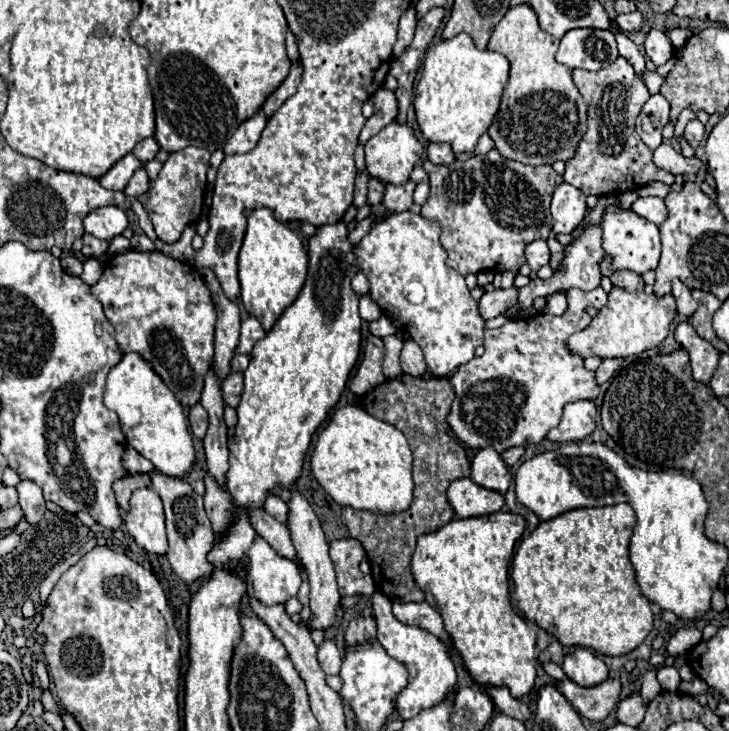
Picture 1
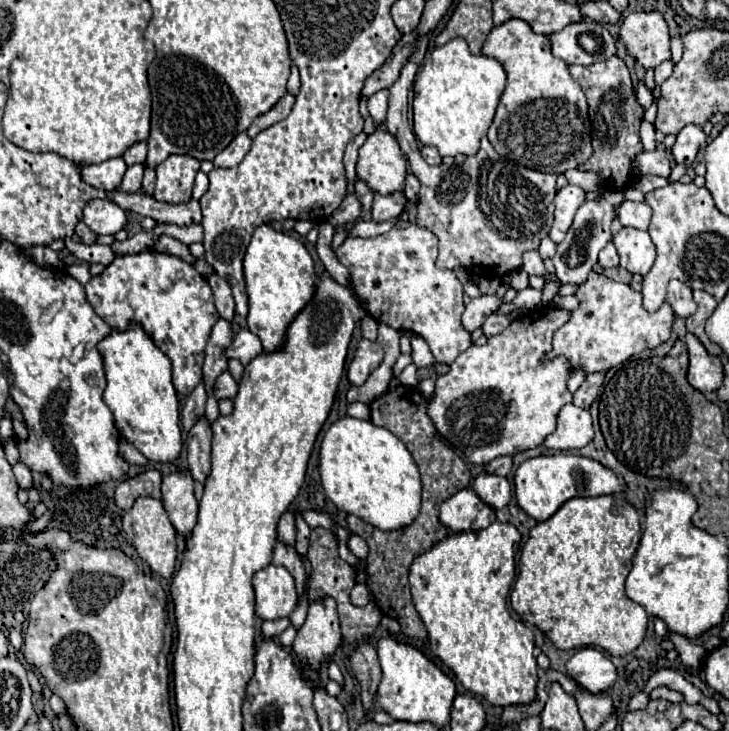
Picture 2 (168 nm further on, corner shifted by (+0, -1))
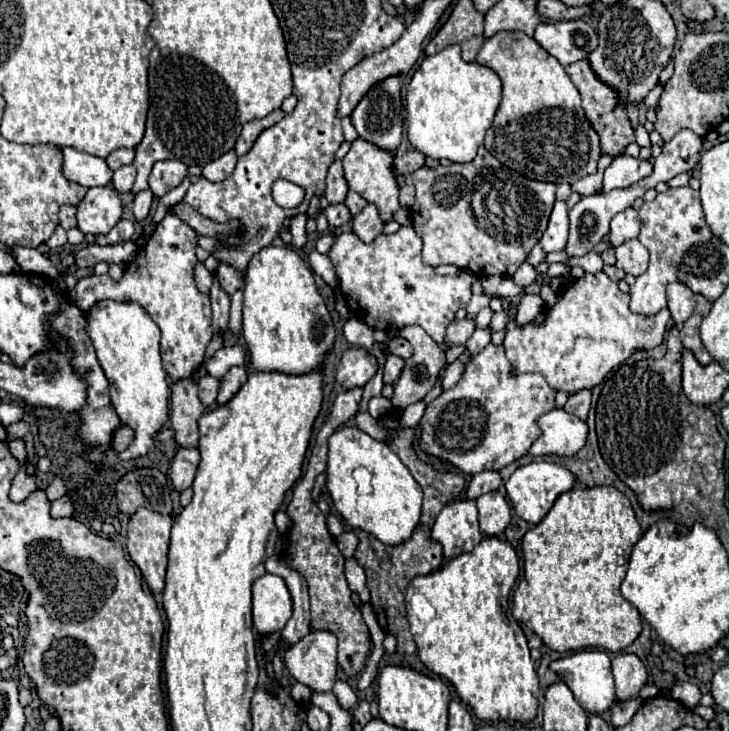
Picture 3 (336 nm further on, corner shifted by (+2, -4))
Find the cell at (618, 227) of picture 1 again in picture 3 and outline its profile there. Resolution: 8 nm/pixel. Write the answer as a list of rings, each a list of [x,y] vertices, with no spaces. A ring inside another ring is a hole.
[[[632,238],[624,244],[616,246],[616,268],[622,268],[626,274],[640,276],[648,268],[648,250],[640,244],[640,240]]]

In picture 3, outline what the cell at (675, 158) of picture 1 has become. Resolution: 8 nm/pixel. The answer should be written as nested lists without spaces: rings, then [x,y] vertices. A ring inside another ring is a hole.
[[[616,156],[614,162],[604,172],[602,192],[610,192],[614,188],[628,188],[630,184],[652,174],[652,164],[648,160],[632,158],[632,156]]]

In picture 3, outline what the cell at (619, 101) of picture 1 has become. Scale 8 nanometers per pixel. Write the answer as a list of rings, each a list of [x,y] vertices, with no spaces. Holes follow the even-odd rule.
[[[580,60],[576,64],[566,66],[566,72],[570,76],[570,80],[574,82],[574,86],[580,90],[582,96],[582,108],[586,112],[586,118],[590,120],[592,128],[598,132],[600,136],[600,146],[602,146],[602,154],[610,154],[610,156],[620,156],[624,154],[626,146],[632,144],[636,140],[634,130],[630,126],[630,120],[626,116],[626,108],[622,104],[622,98],[618,94],[616,88],[612,88],[610,84],[602,82],[596,72],[592,70],[588,60]]]

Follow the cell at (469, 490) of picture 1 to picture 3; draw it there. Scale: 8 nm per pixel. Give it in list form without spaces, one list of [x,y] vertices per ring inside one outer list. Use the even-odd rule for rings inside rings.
[[[454,500],[442,508],[432,526],[432,538],[444,546],[444,556],[470,552],[484,534],[478,528],[474,500]]]

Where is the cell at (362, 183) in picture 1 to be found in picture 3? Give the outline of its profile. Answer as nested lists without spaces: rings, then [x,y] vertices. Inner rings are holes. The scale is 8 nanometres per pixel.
[[[332,204],[324,210],[324,214],[326,214],[332,228],[340,228],[352,220],[352,214],[344,204]]]

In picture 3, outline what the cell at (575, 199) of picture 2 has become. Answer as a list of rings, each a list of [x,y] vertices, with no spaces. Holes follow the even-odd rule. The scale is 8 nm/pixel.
[[[556,200],[554,210],[550,214],[548,228],[540,238],[540,244],[544,252],[560,252],[564,250],[566,240],[568,240],[568,208],[566,208],[566,202]]]

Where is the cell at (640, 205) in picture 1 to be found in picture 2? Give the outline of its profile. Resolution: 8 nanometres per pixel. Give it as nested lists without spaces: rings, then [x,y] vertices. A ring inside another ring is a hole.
[[[624,201],[620,205],[620,213],[618,219],[622,223],[622,227],[634,227],[640,231],[646,231],[650,225],[650,217],[652,211],[646,203],[634,203],[634,201]]]

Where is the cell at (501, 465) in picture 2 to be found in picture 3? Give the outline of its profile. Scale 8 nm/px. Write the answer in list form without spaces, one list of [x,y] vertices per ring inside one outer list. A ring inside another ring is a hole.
[[[484,470],[480,474],[474,474],[472,482],[468,484],[468,498],[476,500],[478,496],[482,496],[486,492],[498,490],[500,484],[502,484],[502,478],[500,478],[500,474],[496,470]]]

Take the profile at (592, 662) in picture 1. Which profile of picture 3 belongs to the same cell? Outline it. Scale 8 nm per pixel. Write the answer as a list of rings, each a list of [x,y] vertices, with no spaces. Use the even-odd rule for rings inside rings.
[[[580,650],[580,652],[574,652],[574,654],[566,656],[566,658],[560,658],[560,660],[552,662],[550,668],[566,682],[566,686],[572,690],[572,694],[576,696],[580,706],[584,710],[592,712],[592,714],[602,714],[616,700],[610,658],[602,650]]]

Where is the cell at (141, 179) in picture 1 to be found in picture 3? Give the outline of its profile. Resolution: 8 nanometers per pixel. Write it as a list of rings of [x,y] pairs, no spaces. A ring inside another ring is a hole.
[[[130,164],[130,166],[118,168],[118,170],[114,172],[112,184],[114,184],[116,192],[120,192],[120,194],[126,194],[126,192],[132,192],[134,180],[136,180],[136,168]]]

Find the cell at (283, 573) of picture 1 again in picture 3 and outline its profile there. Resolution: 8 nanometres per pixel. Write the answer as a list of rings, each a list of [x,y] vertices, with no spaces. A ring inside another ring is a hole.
[[[264,574],[252,584],[252,616],[260,634],[282,630],[292,616],[292,598],[280,576]]]

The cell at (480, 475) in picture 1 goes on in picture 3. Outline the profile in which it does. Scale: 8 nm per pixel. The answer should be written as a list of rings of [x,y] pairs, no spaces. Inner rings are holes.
[[[488,492],[476,498],[480,512],[480,530],[484,536],[500,536],[510,522],[510,504],[500,492]]]

